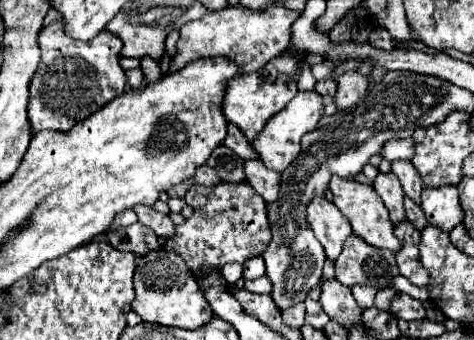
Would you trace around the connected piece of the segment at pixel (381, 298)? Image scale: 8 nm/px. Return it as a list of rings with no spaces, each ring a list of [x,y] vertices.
[[[387,288],[385,290],[378,291],[374,301],[374,305],[379,310],[390,311],[390,300],[397,296],[399,292],[397,290]]]

